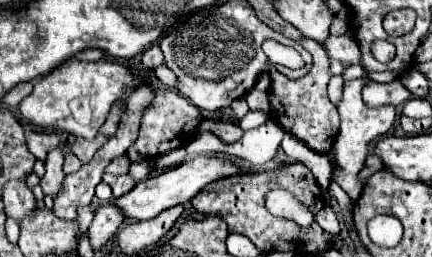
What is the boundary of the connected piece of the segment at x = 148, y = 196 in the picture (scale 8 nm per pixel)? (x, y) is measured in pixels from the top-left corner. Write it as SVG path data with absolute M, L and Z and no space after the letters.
M197 156L197 158L187 160L187 162L171 168L171 170L167 170L167 172L161 172L153 178L145 178L145 180L137 182L137 186L131 192L127 192L119 198L111 198L111 204L117 206L121 210L121 214L129 220L151 220L159 212L163 212L171 206L189 202L201 188L205 188L207 184L211 184L219 178L231 176L231 174L239 174L239 170L229 160L211 158L211 156Z

